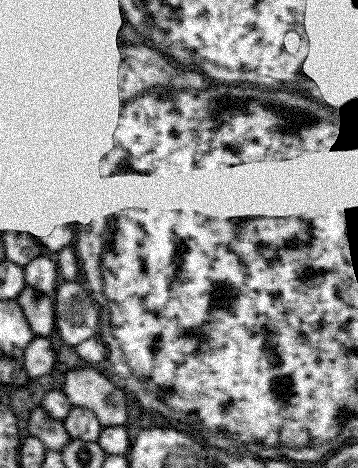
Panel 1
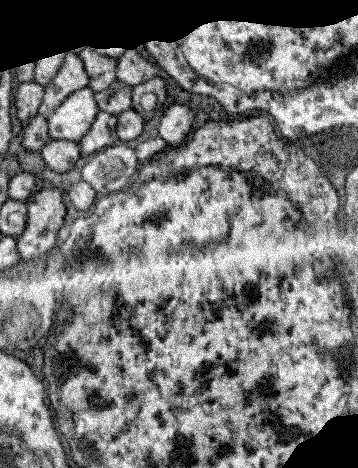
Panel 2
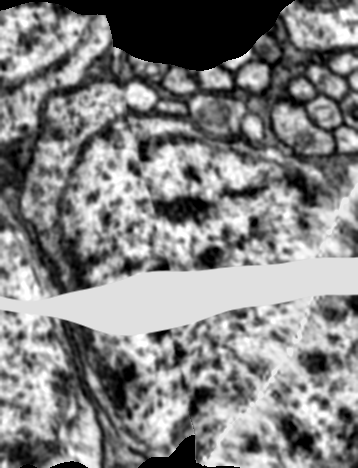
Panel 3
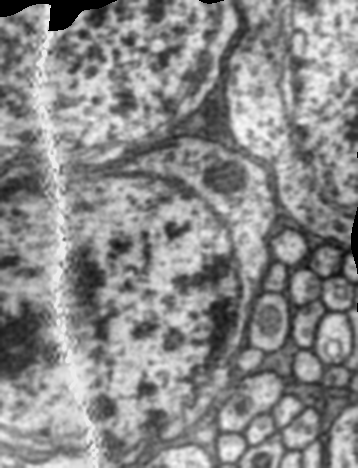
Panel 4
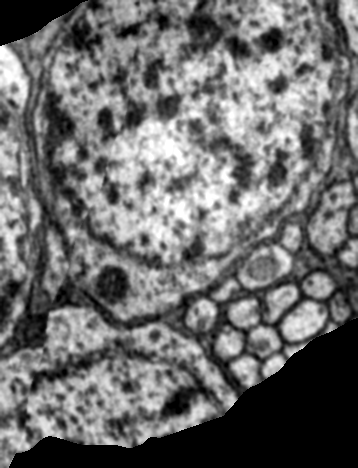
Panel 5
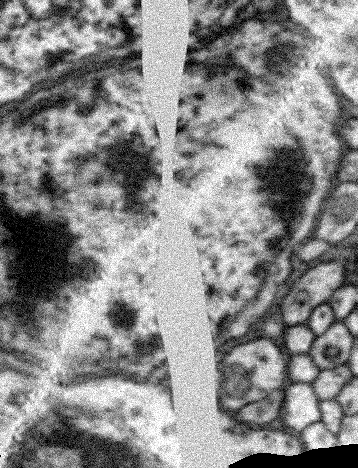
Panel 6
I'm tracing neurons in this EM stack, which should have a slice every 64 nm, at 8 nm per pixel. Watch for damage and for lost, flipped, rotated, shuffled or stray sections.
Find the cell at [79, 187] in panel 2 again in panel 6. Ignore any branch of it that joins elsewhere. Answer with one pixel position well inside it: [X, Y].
[310, 250]

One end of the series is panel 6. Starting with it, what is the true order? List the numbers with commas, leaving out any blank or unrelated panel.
6, 4, 5, 1, 3, 2

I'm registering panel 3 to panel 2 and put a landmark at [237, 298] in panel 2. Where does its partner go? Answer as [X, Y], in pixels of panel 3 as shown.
[185, 263]

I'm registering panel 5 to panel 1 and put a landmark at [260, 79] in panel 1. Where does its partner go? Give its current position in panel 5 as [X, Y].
[22, 168]

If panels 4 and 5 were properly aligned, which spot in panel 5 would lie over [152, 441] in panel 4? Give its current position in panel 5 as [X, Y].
[331, 116]

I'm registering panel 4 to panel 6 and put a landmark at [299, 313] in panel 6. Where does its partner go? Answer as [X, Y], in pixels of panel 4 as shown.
[238, 418]

